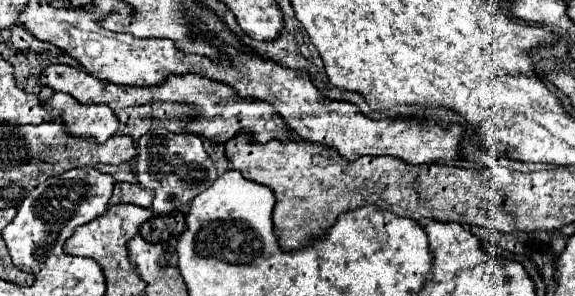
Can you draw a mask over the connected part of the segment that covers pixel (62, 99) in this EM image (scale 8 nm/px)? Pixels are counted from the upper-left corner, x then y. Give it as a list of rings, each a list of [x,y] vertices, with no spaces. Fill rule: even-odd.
[[[56,92],[50,98],[50,106],[62,110],[62,120],[70,134],[96,138],[100,144],[106,142],[120,126],[118,118],[108,106],[84,106],[70,94]]]

